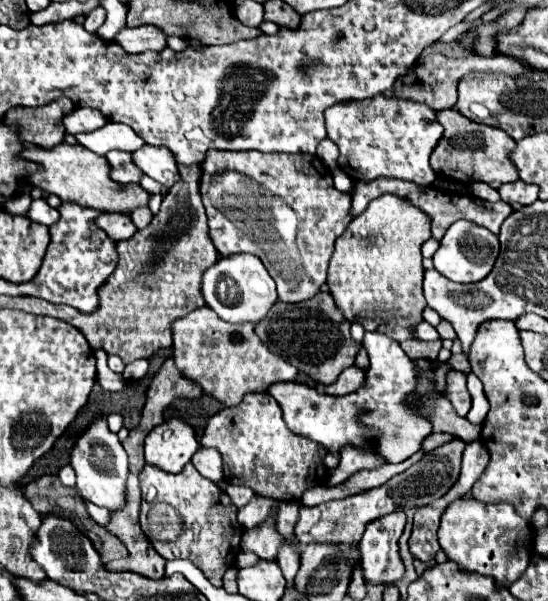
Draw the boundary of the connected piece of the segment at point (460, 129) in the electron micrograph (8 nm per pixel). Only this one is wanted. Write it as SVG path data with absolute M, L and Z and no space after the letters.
M453 108L437 112L437 118L445 126L445 132L431 154L431 168L435 170L435 174L461 182L465 186L469 186L471 182L485 182L495 190L501 184L519 180L517 170L509 160L509 152L515 148L515 140L509 134L503 134L503 130L495 130L493 126L475 124Z

